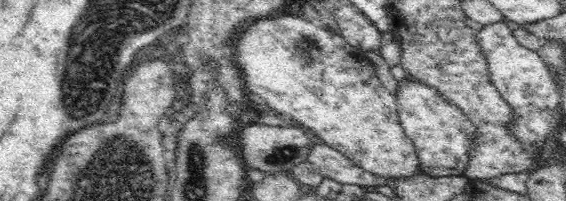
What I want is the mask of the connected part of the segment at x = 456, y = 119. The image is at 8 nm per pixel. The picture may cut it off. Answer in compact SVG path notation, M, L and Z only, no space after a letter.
M401 80L395 94L395 105L398 117L407 137L414 143L422 174L433 178L462 177L465 167L465 135L473 131L465 119L461 119L461 111L457 105L441 103L429 87L421 87L421 83Z

